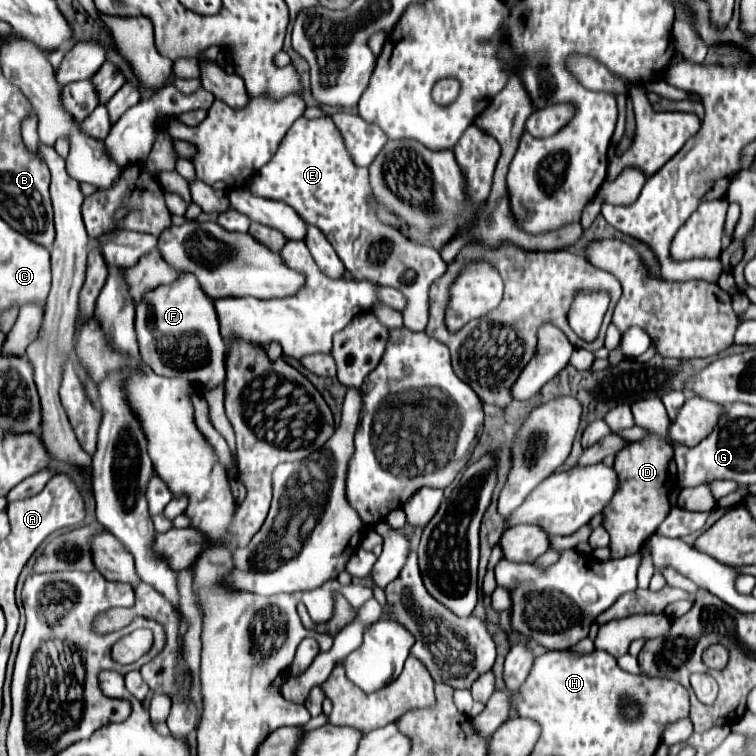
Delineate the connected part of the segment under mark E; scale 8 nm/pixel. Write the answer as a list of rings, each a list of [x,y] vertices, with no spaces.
[[[330,117],[296,119],[276,155],[256,173],[250,191],[288,203],[306,223],[318,227],[354,279],[366,279],[402,291],[408,297],[404,325],[414,332],[426,329],[430,309],[428,291],[444,275],[446,263],[432,247],[418,245],[396,227],[380,223],[372,207],[370,171],[350,159],[344,139]]]

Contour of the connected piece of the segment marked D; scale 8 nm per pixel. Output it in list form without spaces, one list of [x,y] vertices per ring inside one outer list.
[[[658,397],[640,399],[632,403],[632,415],[634,423],[638,427],[644,427],[648,435],[640,441],[628,443],[622,451],[618,451],[614,461],[614,469],[620,475],[620,489],[604,509],[604,527],[608,533],[612,533],[614,557],[636,553],[642,544],[655,534],[662,519],[666,519],[666,515],[670,513],[668,491],[676,485],[676,463],[672,459],[674,451],[668,441],[664,441],[664,435],[668,435],[670,419],[662,401]]]

